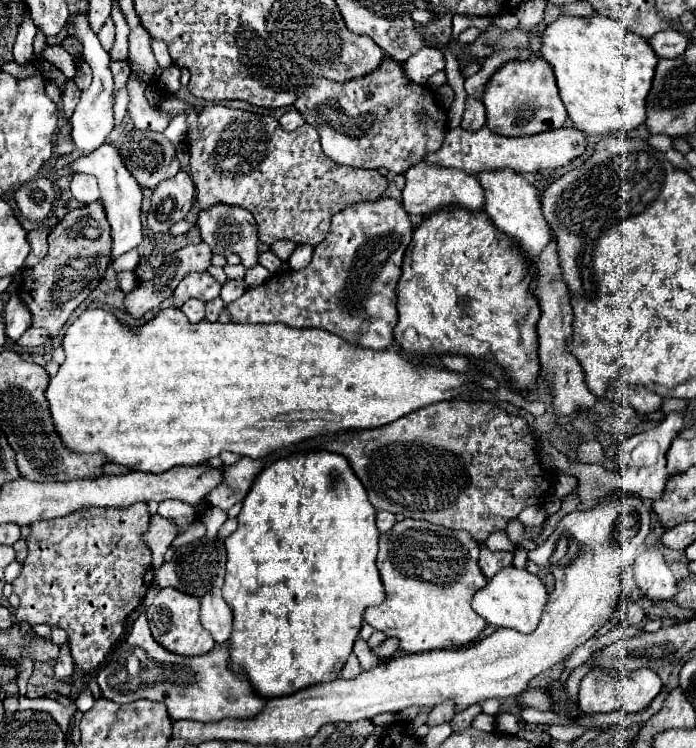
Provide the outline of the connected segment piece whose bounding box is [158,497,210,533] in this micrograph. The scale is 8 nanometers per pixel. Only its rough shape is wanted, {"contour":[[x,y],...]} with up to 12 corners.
{"contour":[[208,497],[190,505],[162,501],[160,517],[184,533],[210,507]]}

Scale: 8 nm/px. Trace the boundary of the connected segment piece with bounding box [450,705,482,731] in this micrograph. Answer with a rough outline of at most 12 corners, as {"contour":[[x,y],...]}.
{"contour":[[470,705],[464,711],[456,711],[450,721],[452,731],[470,727],[482,709]]}

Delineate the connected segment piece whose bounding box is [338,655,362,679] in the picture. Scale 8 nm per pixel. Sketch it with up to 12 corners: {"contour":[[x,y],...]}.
{"contour":[[350,655],[340,679],[352,679],[360,675],[360,663],[356,655]]}

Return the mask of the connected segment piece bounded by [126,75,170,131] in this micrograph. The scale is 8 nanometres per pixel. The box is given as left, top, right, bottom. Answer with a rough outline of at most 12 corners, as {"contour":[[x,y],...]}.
{"contour":[[130,75],[128,119],[138,129],[164,131],[170,117],[146,101],[142,79]]}

